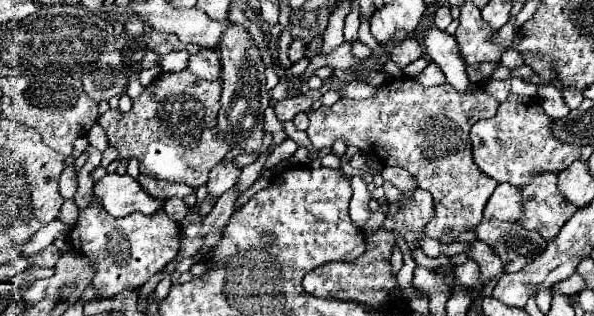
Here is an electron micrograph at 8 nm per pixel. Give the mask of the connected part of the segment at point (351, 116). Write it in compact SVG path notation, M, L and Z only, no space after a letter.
M391 78L379 86L379 92L367 99L353 100L342 98L333 106L321 106L319 110L309 112L309 128L307 136L314 148L332 147L333 140L345 140L357 146L361 152L375 152L375 158L381 158L385 166L401 166L405 168L417 182L419 188L429 190L435 198L435 216L431 218L429 226L425 226L425 234L429 238L437 238L441 232L465 232L477 226L483 218L483 208L493 190L499 182L485 176L471 158L471 144L469 144L469 130L475 122L483 118L493 118L497 112L499 102L485 90L483 84L471 84L465 94L453 90L453 86L443 84L439 88L425 88L415 78Z

